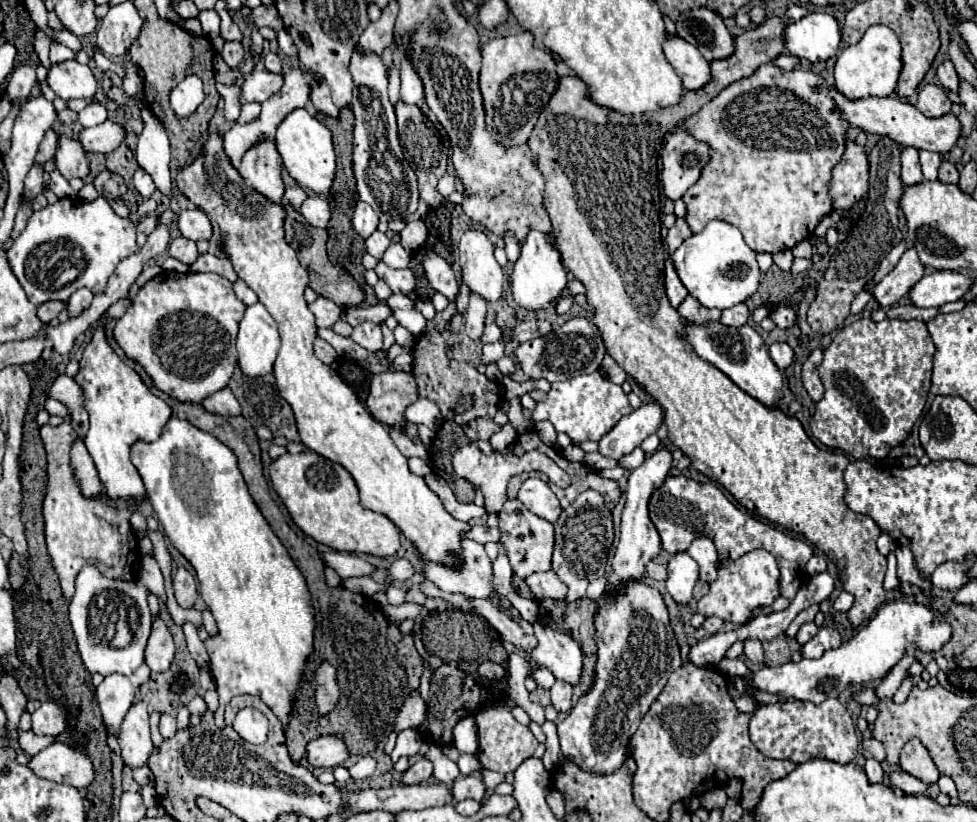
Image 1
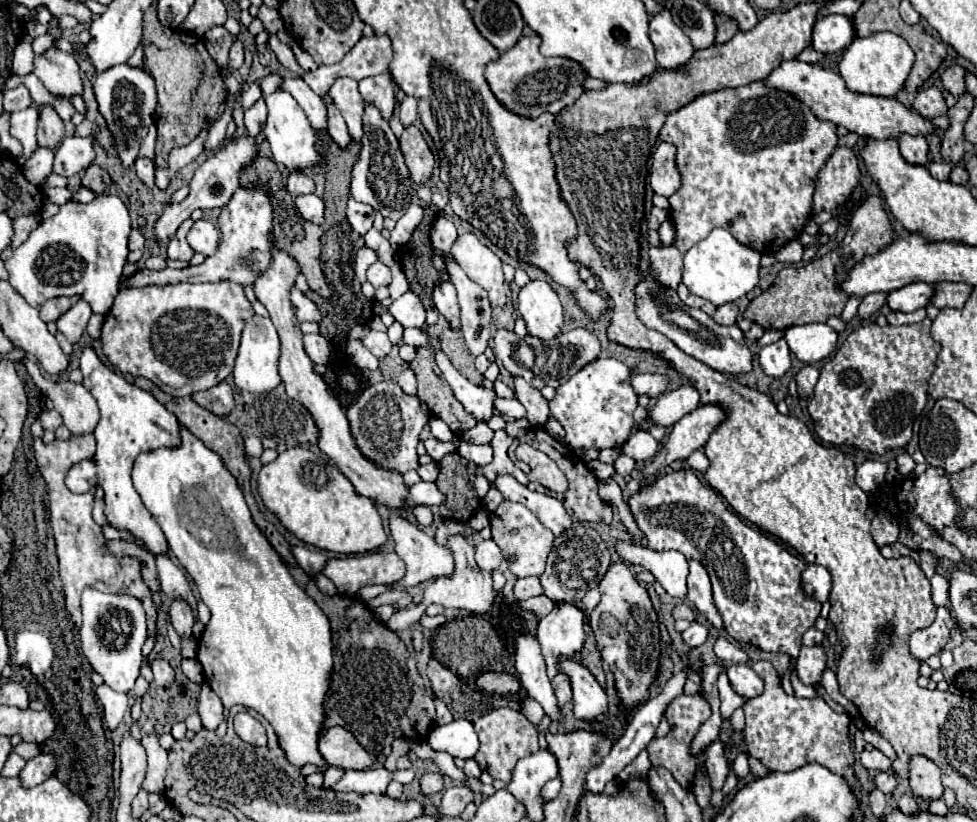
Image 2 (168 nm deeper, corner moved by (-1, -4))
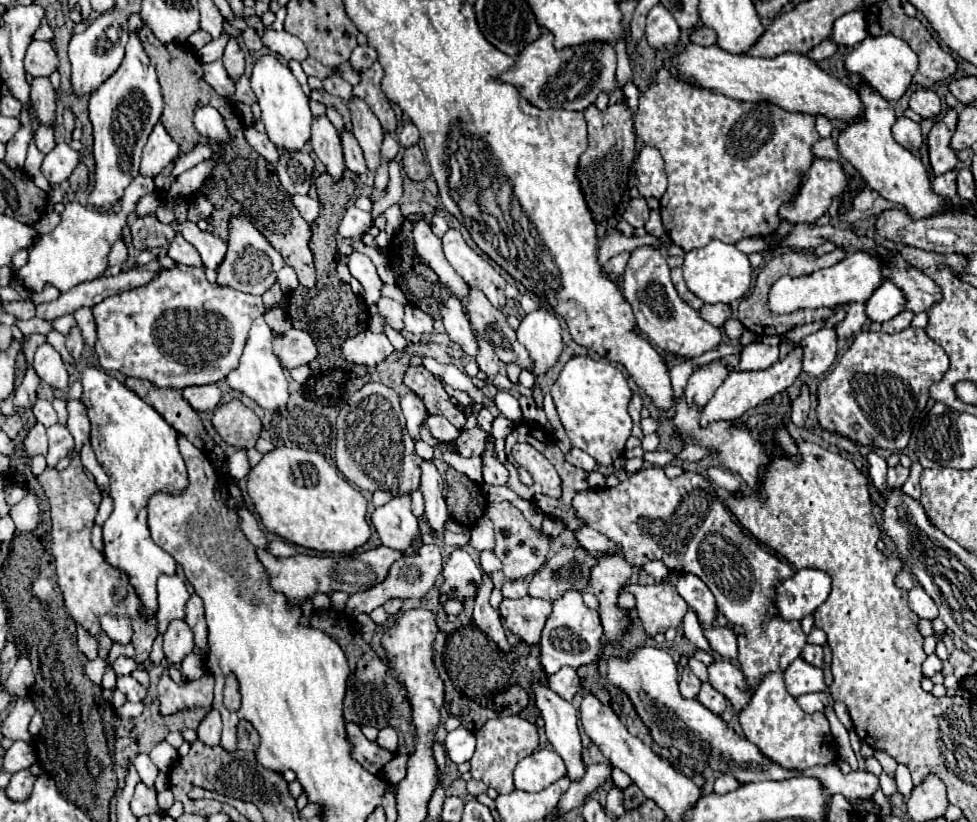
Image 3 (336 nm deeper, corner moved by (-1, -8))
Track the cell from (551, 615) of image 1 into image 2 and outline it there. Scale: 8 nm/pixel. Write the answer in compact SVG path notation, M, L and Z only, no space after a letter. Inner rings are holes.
M586 643L584 649L580 651L580 659L582 663L590 669L590 673L598 679L598 683L604 687L604 671L602 671L602 659L600 659L600 653L596 649L596 645L592 643Z

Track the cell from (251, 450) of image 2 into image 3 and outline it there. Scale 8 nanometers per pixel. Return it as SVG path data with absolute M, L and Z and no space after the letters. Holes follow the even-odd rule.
M238 449L234 451L228 459L226 459L226 465L228 465L228 473L234 481L240 481L248 475L250 471L250 463L248 463L248 457L246 457L246 451L244 449Z

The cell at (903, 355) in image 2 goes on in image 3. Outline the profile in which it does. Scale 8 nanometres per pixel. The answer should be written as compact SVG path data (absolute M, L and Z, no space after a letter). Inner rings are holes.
M908 327L892 335L884 331L858 333L834 371L818 385L818 421L826 431L862 445L900 451L910 439L912 411L926 407L930 385L940 381L946 371L946 351L924 329Z

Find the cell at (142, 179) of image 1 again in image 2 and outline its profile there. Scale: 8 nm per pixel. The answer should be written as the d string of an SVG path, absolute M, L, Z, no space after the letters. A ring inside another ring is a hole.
M150 159L136 161L136 175L148 189L154 187L154 163Z

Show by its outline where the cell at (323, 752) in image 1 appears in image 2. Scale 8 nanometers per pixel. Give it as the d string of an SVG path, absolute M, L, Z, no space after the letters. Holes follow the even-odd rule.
M332 727L324 731L318 741L318 749L328 765L340 767L346 771L366 769L374 761L374 757L344 727Z

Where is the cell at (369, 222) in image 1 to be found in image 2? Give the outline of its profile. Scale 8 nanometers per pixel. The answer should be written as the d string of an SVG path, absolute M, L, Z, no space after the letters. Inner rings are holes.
M350 197L348 201L348 211L346 211L346 219L352 225L352 229L360 235L366 235L372 229L372 221L374 221L374 209L366 203L358 203L354 197Z

